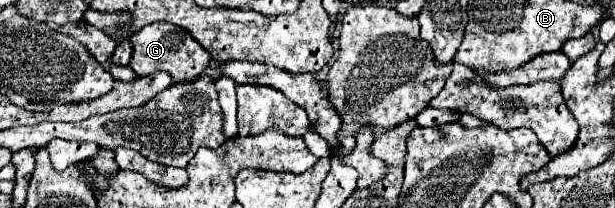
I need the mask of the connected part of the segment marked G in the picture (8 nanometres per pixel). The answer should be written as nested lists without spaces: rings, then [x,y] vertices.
[[[150,23],[146,27],[142,27],[138,33],[132,33],[130,37],[126,37],[130,43],[134,43],[134,57],[130,59],[130,69],[134,69],[134,73],[138,75],[150,75],[156,71],[168,71],[172,75],[172,81],[192,81],[196,79],[210,63],[210,55],[206,53],[206,49],[202,49],[202,45],[198,45],[198,41],[194,41],[194,37],[190,37],[190,33],[182,31],[178,25],[170,25],[170,23]]]

